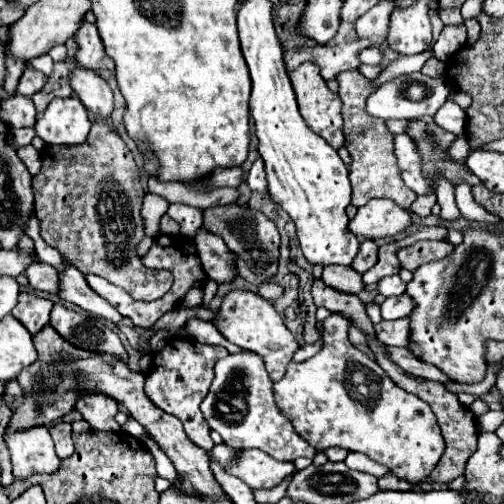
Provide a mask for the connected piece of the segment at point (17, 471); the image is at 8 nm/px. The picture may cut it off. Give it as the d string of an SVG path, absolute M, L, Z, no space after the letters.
M32 427L20 433L6 431L6 445L12 455L14 477L20 481L34 473L56 473L60 469L48 427Z

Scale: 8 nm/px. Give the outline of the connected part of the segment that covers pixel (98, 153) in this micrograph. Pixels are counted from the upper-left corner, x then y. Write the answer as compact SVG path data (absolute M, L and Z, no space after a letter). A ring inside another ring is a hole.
M94 121L88 139L82 145L60 145L42 151L42 169L32 179L34 189L34 209L40 219L42 239L60 251L60 255L80 269L80 273L98 275L106 281L122 287L134 299L154 301L166 295L172 287L172 273L154 271L142 265L142 259L136 255L136 245L144 237L144 225L140 217L144 187L140 181L140 169L134 161L132 151L126 147L122 137L104 121Z

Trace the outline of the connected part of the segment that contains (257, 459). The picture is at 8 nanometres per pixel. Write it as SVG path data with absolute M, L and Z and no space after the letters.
M216 445L212 453L226 473L240 477L250 489L272 489L280 485L286 477L296 473L294 463L276 461L258 449L236 453L234 459L232 451L226 445Z

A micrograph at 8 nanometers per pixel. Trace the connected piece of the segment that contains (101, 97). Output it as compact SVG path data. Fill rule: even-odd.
M74 67L70 73L70 87L84 103L84 107L96 117L106 119L114 109L114 97L108 83L94 71L84 67Z

